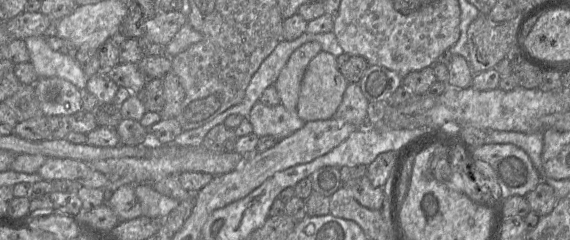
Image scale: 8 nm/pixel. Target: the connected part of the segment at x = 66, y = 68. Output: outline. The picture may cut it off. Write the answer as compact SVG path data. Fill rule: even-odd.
M47 35L31 36L24 41L29 52L29 61L38 77L58 77L79 89L86 88L88 78L73 53L52 50L47 43Z

